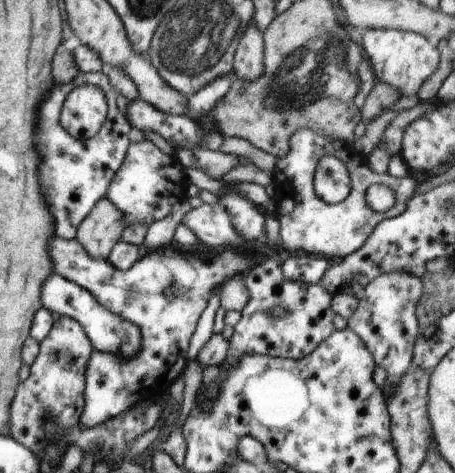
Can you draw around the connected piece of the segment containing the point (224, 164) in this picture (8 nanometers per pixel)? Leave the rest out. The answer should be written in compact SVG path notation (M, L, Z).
M201 148L175 150L173 156L179 158L179 160L183 160L185 164L189 164L193 168L199 168L201 172L209 174L215 180L219 180L221 176L225 176L239 162L239 158L235 154L229 156L229 154L221 154L219 150L213 152L213 150L201 150Z

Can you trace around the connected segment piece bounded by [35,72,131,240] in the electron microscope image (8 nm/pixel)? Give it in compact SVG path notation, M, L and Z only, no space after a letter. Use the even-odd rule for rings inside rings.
M105 72L77 74L73 82L63 86L53 86L47 98L37 108L35 144L41 156L39 184L45 192L45 202L49 204L49 210L55 220L55 236L63 240L73 240L77 236L79 224L85 220L85 216L89 216L93 206L105 196L115 172L121 168L127 156L127 148L131 144L127 138L127 132L131 130L131 122L117 110L117 96L119 92L109 84L109 78L105 76ZM79 86L97 86L107 100L107 120L103 122L101 130L93 138L81 140L81 142L75 140L69 132L65 132L59 124L61 108L67 94Z

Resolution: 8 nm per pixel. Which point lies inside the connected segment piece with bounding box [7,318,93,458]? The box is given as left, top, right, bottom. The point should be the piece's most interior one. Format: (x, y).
(56, 381)

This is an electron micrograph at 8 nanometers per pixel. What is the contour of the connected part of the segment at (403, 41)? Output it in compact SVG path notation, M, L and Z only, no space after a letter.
M363 30L361 46L375 72L375 82L389 84L401 96L417 96L417 90L429 76L437 70L439 52L437 44L419 36L415 32L401 32L401 30Z

